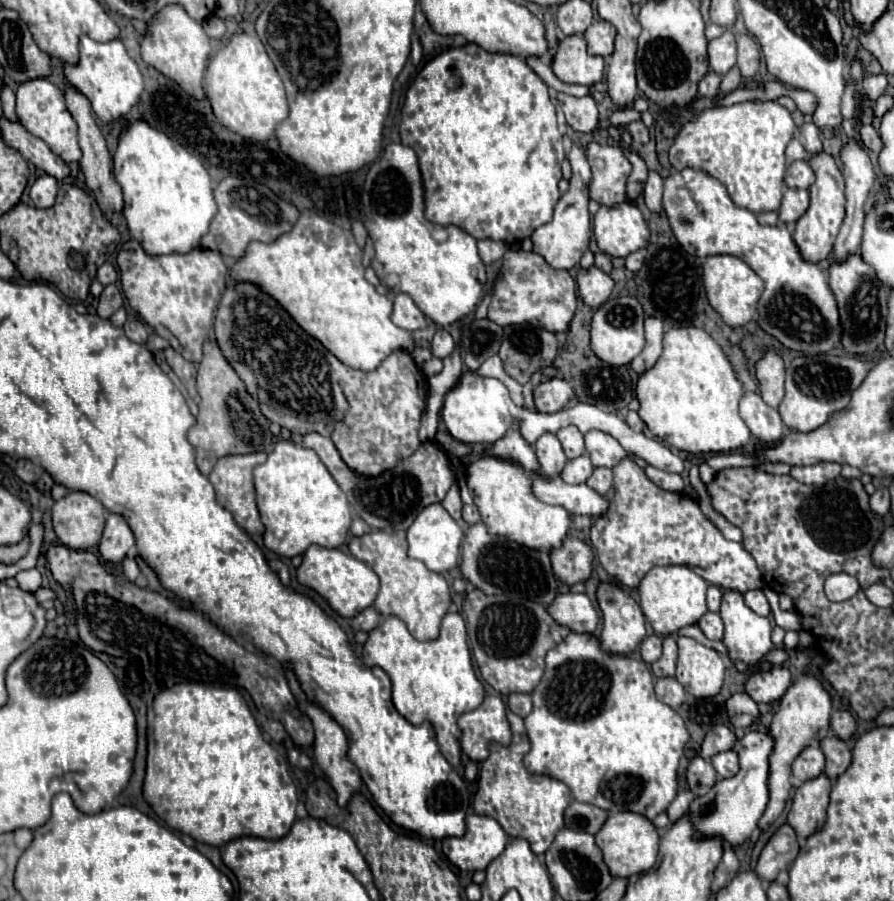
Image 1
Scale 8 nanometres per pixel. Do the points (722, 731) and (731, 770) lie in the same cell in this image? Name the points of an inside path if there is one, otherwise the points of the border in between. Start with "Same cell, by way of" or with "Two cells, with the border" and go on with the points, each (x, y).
Two cells, with the border (710, 761), (710, 759), (715, 754), (720, 754), (721, 752), (728, 752), (729, 750), (737, 750)

